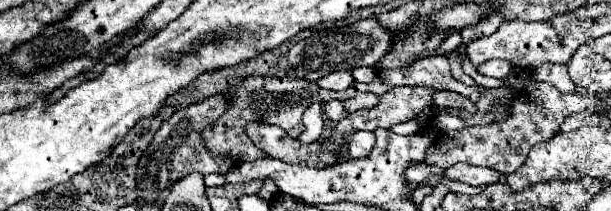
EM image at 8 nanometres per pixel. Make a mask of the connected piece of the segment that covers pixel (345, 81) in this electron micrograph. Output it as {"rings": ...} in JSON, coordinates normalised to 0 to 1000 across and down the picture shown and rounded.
{"rings":[[[568,332],[542,341],[538,360],[525,370],[519,398],[522,398],[525,417],[532,417],[532,427],[565,427],[565,417],[571,417],[571,408],[578,398],[578,360],[574,360],[574,341],[568,341]]]}

